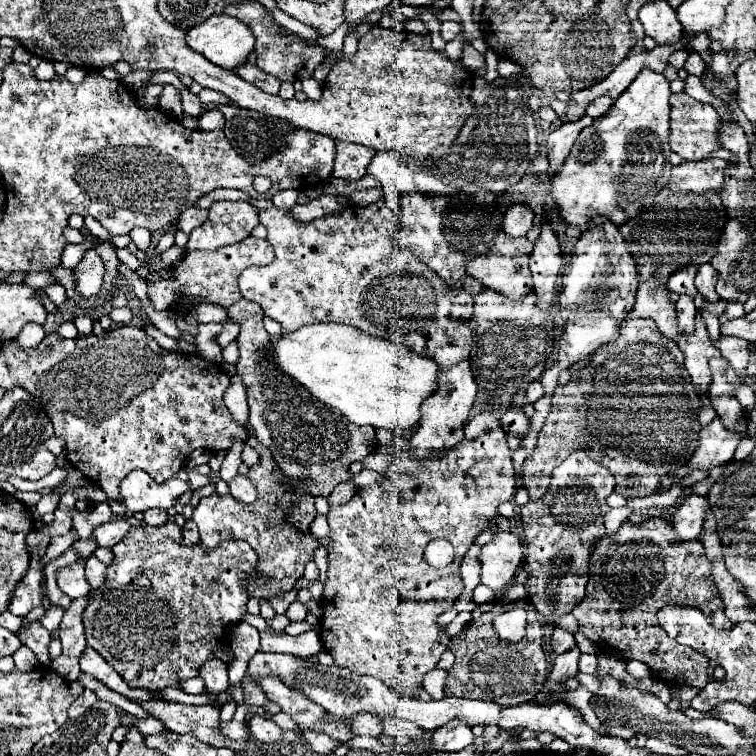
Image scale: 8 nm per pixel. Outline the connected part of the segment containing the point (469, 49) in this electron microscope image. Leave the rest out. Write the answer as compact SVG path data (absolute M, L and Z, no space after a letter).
M466 43L466 45L464 45L462 63L464 63L464 67L466 67L466 69L472 73L476 73L480 67L484 67L484 65L486 65L486 59L484 59L484 55L482 55L482 53L478 53L470 43Z

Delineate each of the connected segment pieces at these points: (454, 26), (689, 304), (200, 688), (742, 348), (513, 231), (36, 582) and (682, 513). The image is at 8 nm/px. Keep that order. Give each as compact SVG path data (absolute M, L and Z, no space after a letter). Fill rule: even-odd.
M444 21L442 27L440 27L440 33L442 33L442 39L444 39L444 41L452 41L452 39L460 33L460 23Z
M682 295L676 301L676 319L678 319L678 331L680 333L692 333L694 331L694 319L696 319L696 305L692 301L692 297Z
M192 677L192 679L184 679L184 681L180 681L180 689L182 691L186 691L186 693L204 693L206 691L206 687L204 687L204 681L200 679L200 677Z
M720 337L718 341L714 341L714 345L720 349L722 357L740 373L744 373L746 365L748 365L748 357L750 357L750 349L746 347L748 341L740 339L740 337Z
M514 201L504 213L502 231L508 237L524 237L534 225L534 211L524 201Z
M32 557L30 567L20 579L20 583L12 591L12 599L8 603L8 611L18 617L26 617L32 607L40 607L40 581L42 581L42 571L40 571L40 559Z
M688 495L672 519L674 531L682 539L696 539L702 531L710 503L702 495Z

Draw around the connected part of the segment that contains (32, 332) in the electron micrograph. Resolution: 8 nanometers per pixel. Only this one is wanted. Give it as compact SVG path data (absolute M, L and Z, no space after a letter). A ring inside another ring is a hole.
M28 323L28 327L24 327L24 329L18 333L16 341L18 341L18 345L20 345L22 349L32 349L32 347L38 347L44 337L46 337L44 327L36 327L36 323Z

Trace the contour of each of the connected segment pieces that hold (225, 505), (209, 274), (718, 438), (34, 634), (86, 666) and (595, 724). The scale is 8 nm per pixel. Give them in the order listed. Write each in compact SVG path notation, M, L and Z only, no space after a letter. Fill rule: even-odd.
M230 375L230 387L224 393L224 403L232 413L234 421L238 421L242 427L248 429L246 445L254 447L260 453L260 463L252 465L246 475L260 493L260 505L246 505L236 501L232 495L212 493L200 499L198 507L194 509L192 521L198 525L200 541L206 551L214 551L226 539L242 539L250 543L250 547L258 553L258 563L254 567L254 572L244 581L244 589L248 591L248 595L256 599L272 599L294 587L296 579L300 579L304 573L304 565L314 559L314 551L320 547L320 543L314 539L310 531L310 525L316 517L314 495L304 491L304 487L300 487L294 479L286 477L280 471L270 449L264 447L250 429L246 389L240 375ZM258 577L266 577L270 579L270 583L258 583L256 581Z
M248 237L240 243L234 243L216 251L190 251L172 269L170 279L160 279L148 285L148 295L152 299L154 309L158 311L174 309L176 305L190 303L192 299L202 299L206 303L230 307L242 297L238 291L240 273L252 265L268 265L272 263L272 259L274 259L272 245L266 239L256 239L256 237Z
M714 417L710 425L700 429L698 449L690 455L686 465L702 471L710 471L716 465L726 465L734 459L734 449L738 447L740 439L740 435L724 429L720 419Z
M32 621L28 625L20 625L20 629L16 631L16 635L20 637L22 645L30 647L38 661L42 665L48 665L50 667L50 659L48 659L48 643L52 641L52 635L40 625L40 621Z
M90 647L84 649L82 657L80 657L80 669L88 675L92 675L94 679L98 679L102 685L106 685L108 689L124 695L124 697L132 697L132 699L148 699L148 697L162 697L160 693L152 693L146 689L132 689L128 687L116 671L112 671L112 667Z
M580 685L576 691L572 691L570 695L568 695L568 703L570 705L574 705L580 713L582 713L582 717L584 717L584 721L594 729L594 731L598 731L600 735L610 735L608 733L608 729L606 727L602 727L602 723L598 721L598 717L594 715L594 711L592 711L592 707L590 707L590 699L592 699L592 693L584 687L584 685Z

